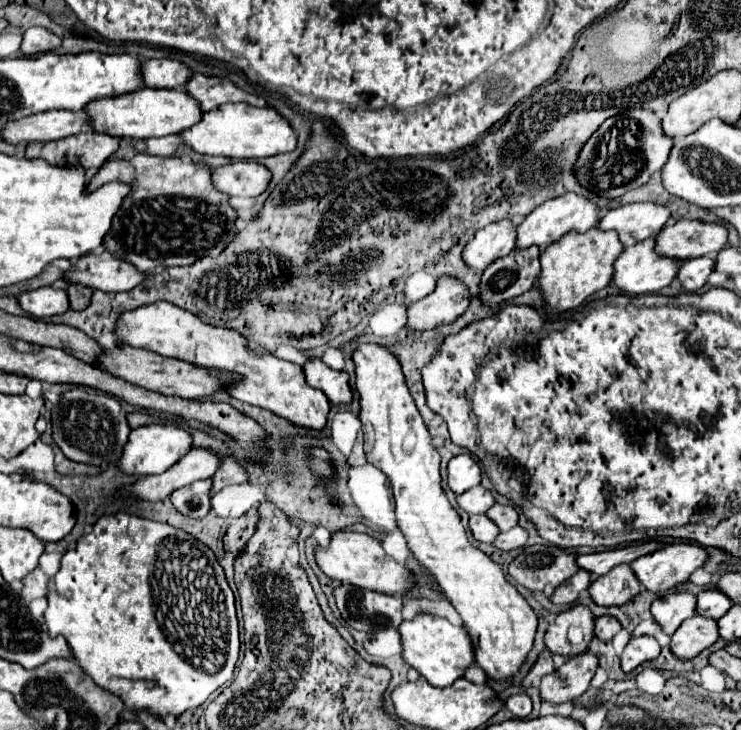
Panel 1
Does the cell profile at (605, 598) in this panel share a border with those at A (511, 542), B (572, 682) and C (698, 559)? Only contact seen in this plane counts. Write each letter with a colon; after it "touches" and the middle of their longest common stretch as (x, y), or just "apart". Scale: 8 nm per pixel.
A: apart
B: apart
C: touches (635, 576)

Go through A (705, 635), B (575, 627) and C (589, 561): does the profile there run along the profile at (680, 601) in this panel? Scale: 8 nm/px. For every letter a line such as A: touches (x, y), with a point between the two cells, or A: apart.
A: touches (681, 624)
B: apart
C: apart

